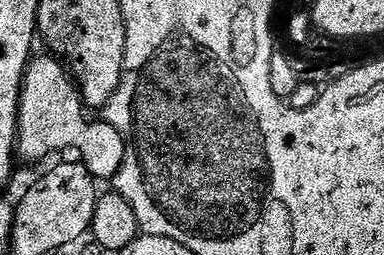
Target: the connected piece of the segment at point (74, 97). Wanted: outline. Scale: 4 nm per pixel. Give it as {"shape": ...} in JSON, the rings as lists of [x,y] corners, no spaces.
{"shape":[[[36,56],[27,66],[23,89],[19,92],[17,157],[23,161],[43,161],[50,153],[59,153],[78,142],[85,126],[85,106],[71,80],[67,66],[54,56]]]}

